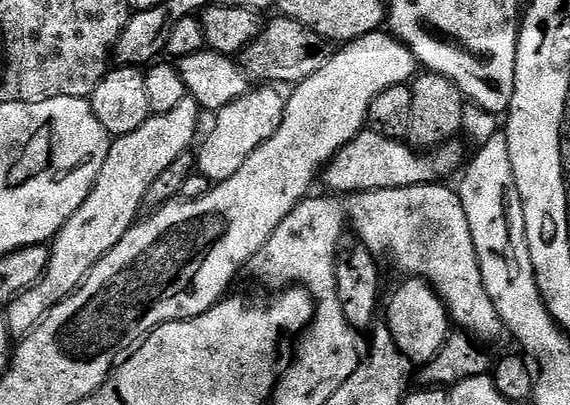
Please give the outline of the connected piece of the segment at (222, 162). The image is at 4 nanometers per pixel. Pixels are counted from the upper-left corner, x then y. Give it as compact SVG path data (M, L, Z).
M273 86L254 87L216 113L213 133L205 141L200 141L201 149L196 149L196 171L202 172L214 184L222 184L231 178L231 174L235 174L239 166L243 166L243 162L247 162L247 158L251 158L251 154L255 154L255 150L259 150L259 146L263 146L263 142L267 142L275 130L279 130L279 122L283 122L285 113L286 97L277 92L280 91Z

